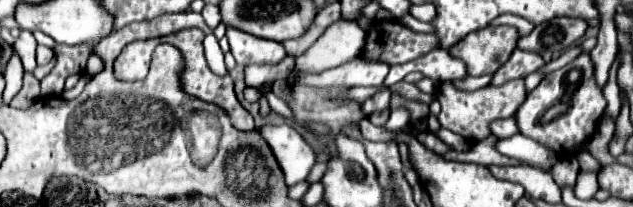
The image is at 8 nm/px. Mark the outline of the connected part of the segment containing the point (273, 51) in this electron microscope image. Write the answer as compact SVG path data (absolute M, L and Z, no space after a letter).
M226 27L226 37L238 65L246 67L250 63L280 63L286 57L282 43L242 35L242 31L234 31L234 27Z

